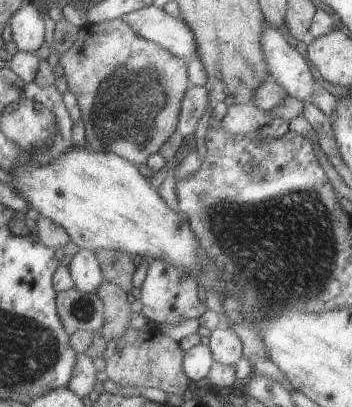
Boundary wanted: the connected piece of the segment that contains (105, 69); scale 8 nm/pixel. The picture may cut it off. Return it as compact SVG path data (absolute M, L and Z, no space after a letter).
M122 16L82 27L77 42L59 55L59 63L68 80L69 92L78 98L92 151L117 153L136 165L147 165L150 156L159 153L178 130L182 102L191 85L189 62L136 33Z

